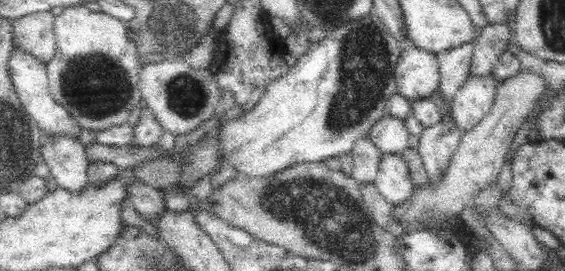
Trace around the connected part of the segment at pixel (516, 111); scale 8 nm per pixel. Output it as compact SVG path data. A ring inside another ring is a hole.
M522 70L514 78L502 81L498 86L496 100L490 112L480 122L477 122L476 126L469 128L461 136L458 148L452 156L443 188L434 194L427 192L427 188L420 190L420 192L414 190L412 198L404 206L394 208L400 223L403 224L405 220L408 224L412 224L424 207L438 207L440 211L448 211L448 213L456 211L458 213L465 205L470 205L473 202L474 196L496 184L497 178L504 168L505 155L512 139L516 136L516 131L520 125L525 121L527 112L533 105L535 98L545 86L546 83L542 78L527 70Z

